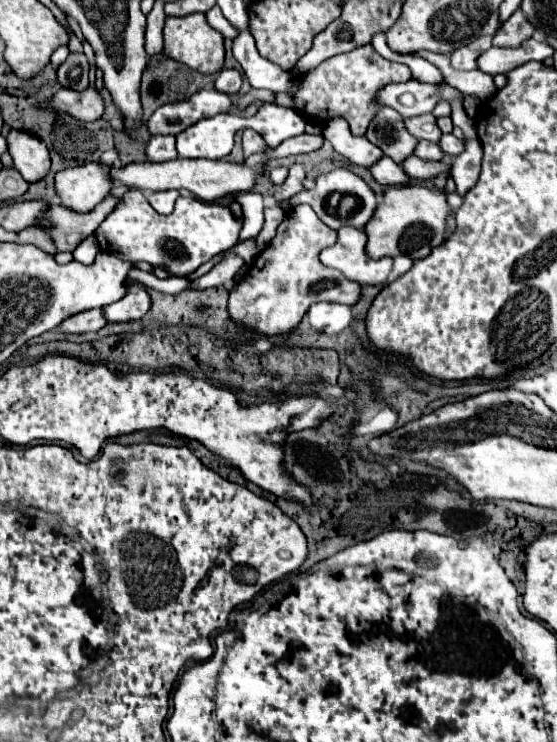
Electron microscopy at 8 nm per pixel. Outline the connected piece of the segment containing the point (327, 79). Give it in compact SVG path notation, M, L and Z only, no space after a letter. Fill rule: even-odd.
M365 44L361 48L355 48L353 52L331 56L329 60L325 60L325 64L319 64L317 68L311 68L307 74L301 74L295 82L297 90L293 94L291 92L275 94L275 104L299 110L309 122L315 122L315 126L323 126L323 122L335 118L343 118L347 120L351 132L355 136L361 136L367 132L369 120L373 120L373 116L381 108L373 104L377 88L383 88L385 84L393 82L405 82L409 78L411 78L409 66L385 60L371 48L371 44Z

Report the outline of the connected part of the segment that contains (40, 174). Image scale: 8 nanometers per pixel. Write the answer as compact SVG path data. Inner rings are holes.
M11 130L7 136L7 146L15 168L27 182L39 182L49 174L49 150L35 136L21 130Z

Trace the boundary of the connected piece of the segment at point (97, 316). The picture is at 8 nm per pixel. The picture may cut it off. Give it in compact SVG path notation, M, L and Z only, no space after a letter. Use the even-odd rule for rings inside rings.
M99 308L95 310L85 310L85 312L79 312L75 316L69 316L65 318L61 324L59 324L59 332L63 334L85 334L85 332L97 332L99 328L103 328L107 322L101 314Z

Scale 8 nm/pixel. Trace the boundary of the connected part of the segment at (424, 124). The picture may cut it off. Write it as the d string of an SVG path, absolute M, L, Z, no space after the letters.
M423 114L417 118L405 118L405 128L417 140L439 142L439 138L441 138L441 130L437 128L437 118L433 114Z

